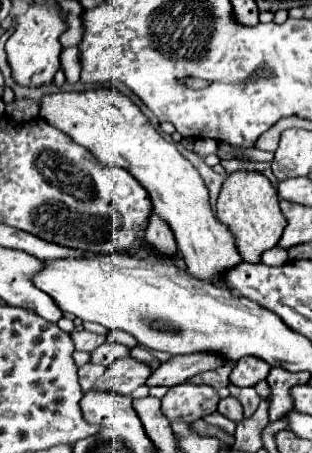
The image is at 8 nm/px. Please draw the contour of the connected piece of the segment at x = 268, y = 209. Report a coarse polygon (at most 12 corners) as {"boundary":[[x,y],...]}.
{"boundary":[[259,171],[227,175],[217,219],[259,263],[283,233],[277,189]]}

